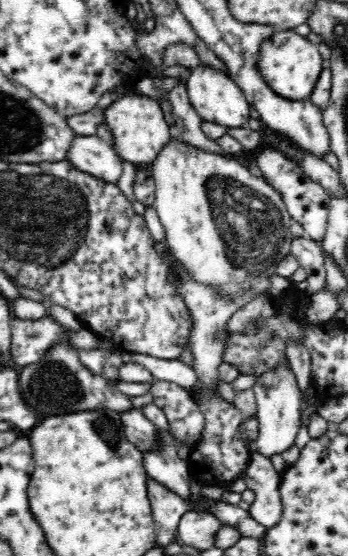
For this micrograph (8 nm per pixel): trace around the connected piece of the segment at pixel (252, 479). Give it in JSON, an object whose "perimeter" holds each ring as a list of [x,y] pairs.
{"perimeter":[[[251,451],[247,470],[241,478],[255,493],[255,501],[249,511],[251,516],[267,529],[275,526],[281,520],[283,503],[279,491],[281,475],[273,467],[271,459]]]}

